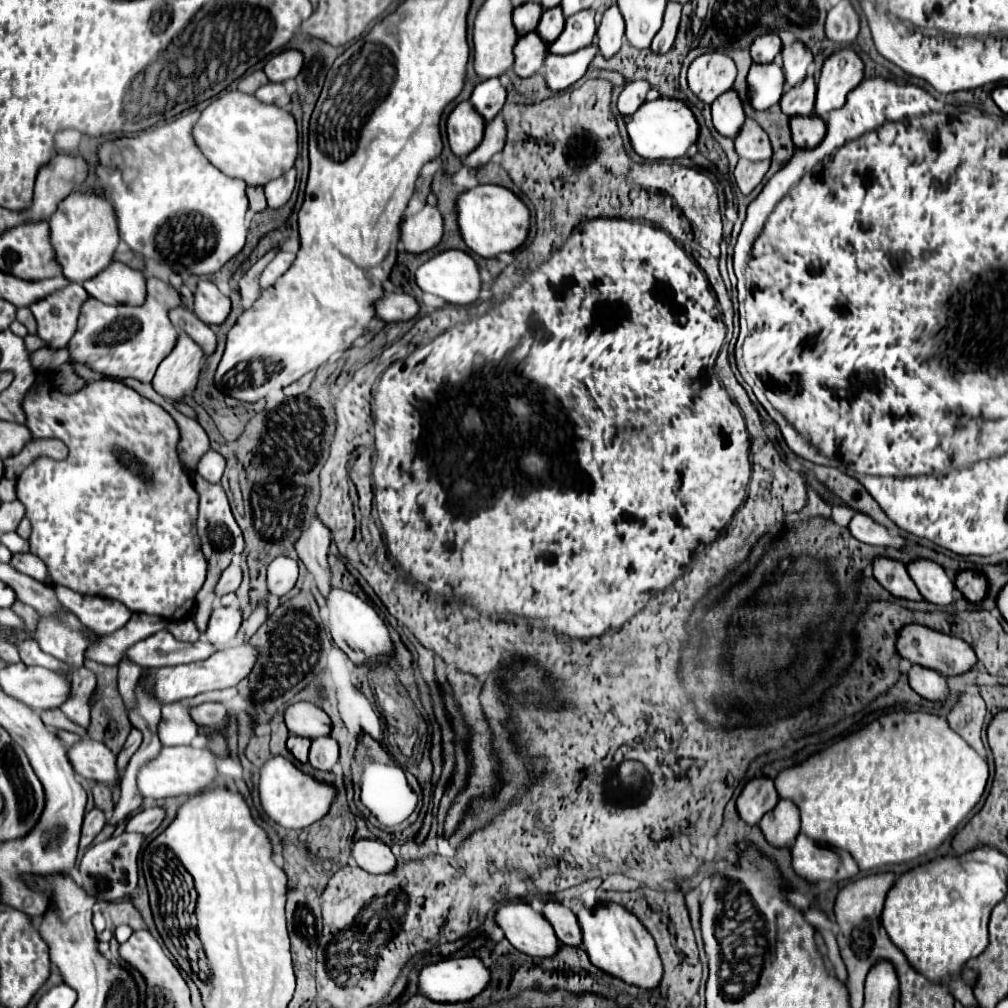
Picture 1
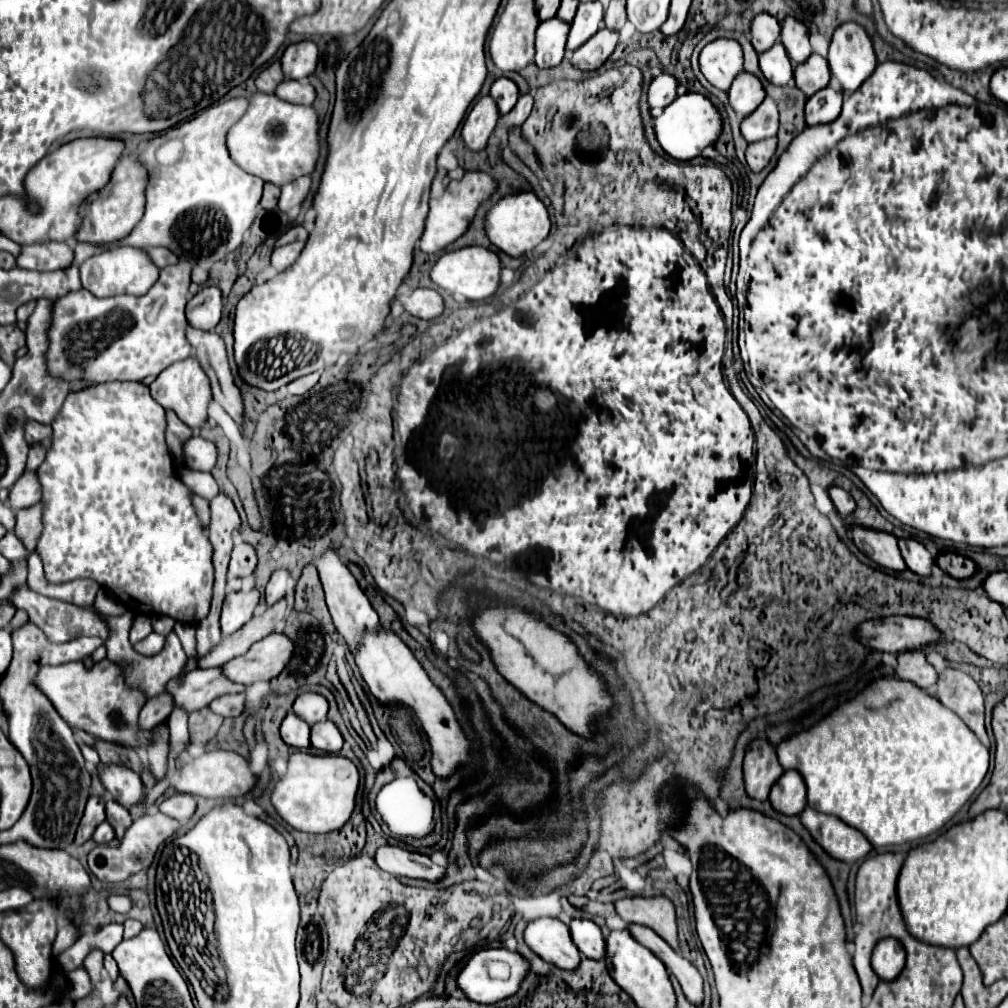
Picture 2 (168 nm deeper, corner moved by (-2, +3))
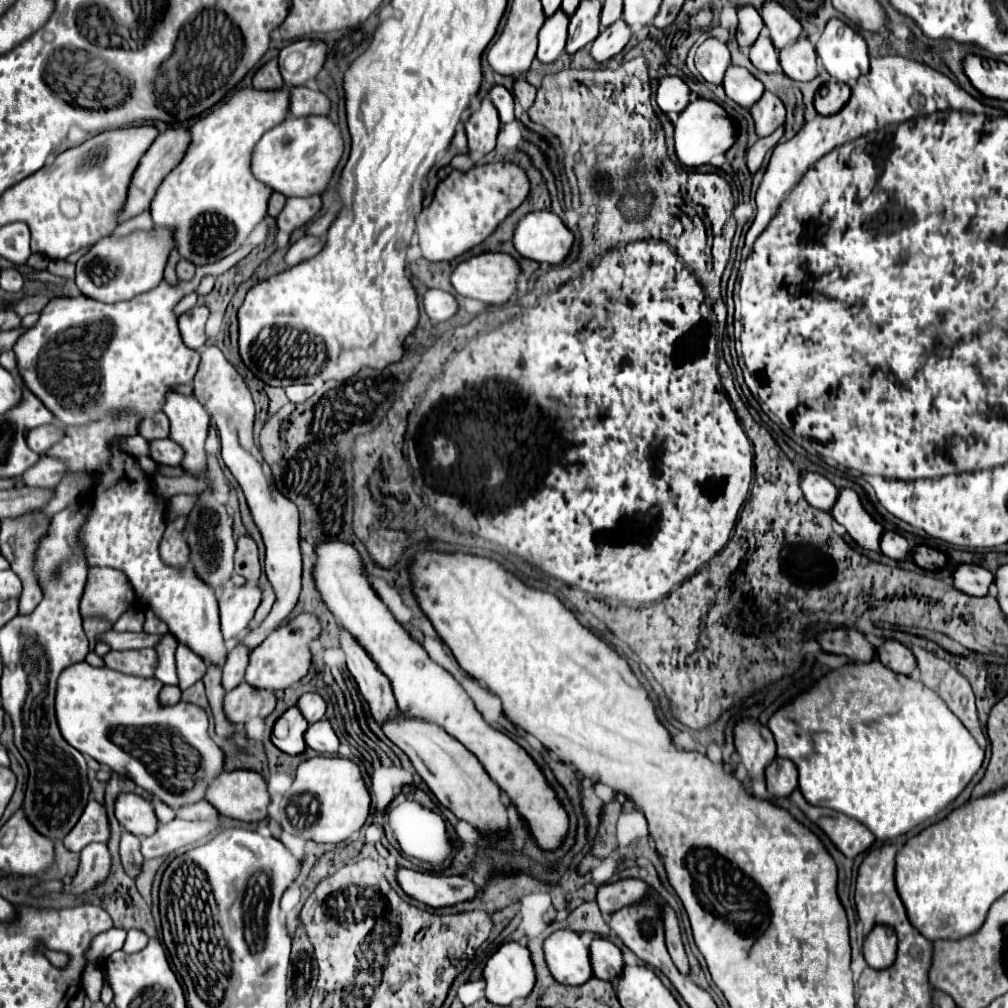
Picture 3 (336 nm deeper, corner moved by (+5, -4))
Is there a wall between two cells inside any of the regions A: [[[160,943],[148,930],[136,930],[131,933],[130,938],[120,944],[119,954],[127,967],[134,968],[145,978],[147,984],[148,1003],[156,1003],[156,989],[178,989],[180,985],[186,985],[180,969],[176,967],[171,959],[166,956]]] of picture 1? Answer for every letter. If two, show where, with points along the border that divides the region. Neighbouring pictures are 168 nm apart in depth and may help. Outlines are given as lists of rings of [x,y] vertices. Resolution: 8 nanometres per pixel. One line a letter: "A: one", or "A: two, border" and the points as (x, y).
A: one

